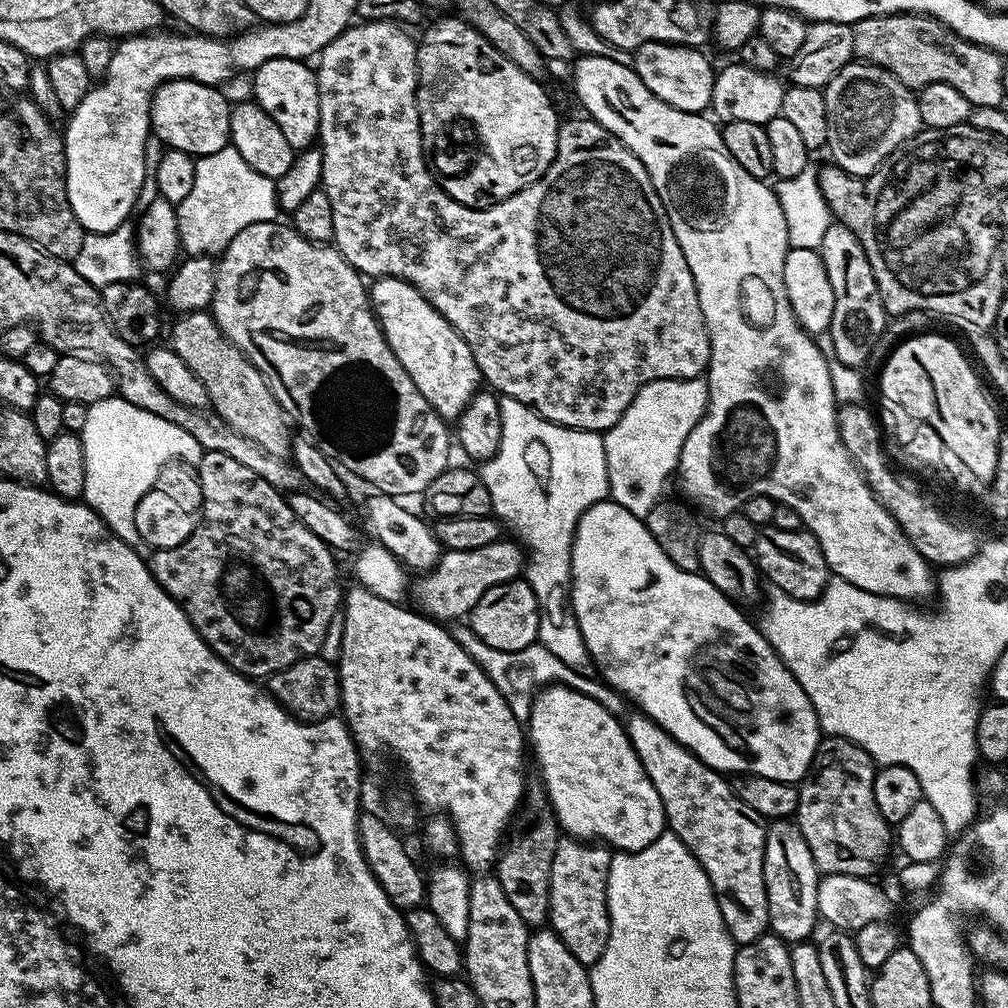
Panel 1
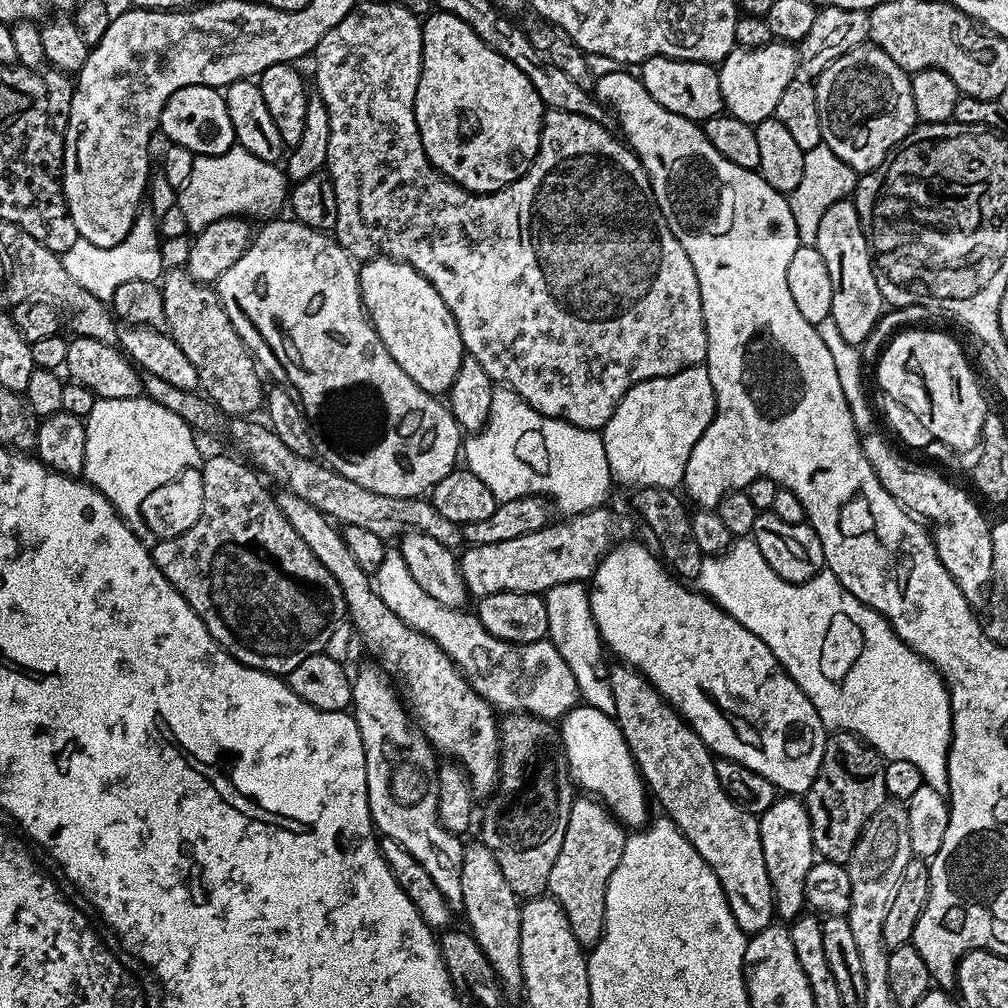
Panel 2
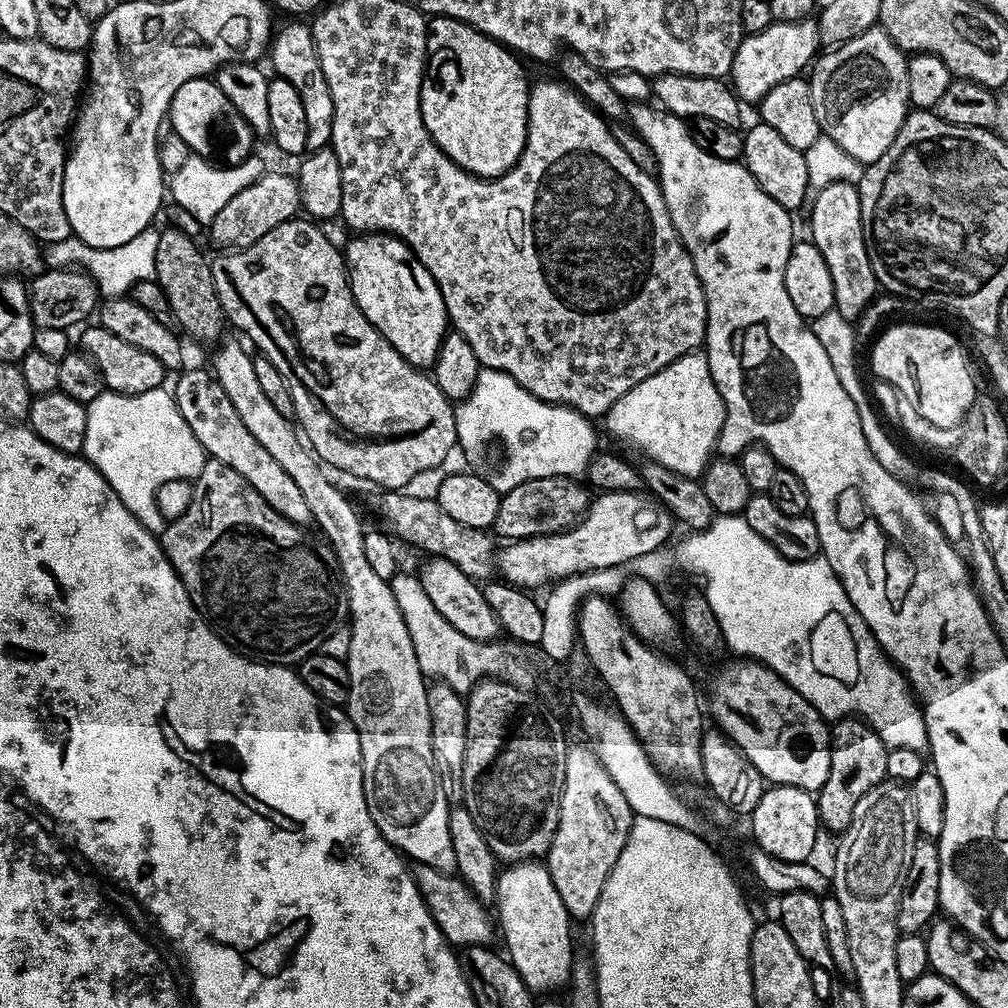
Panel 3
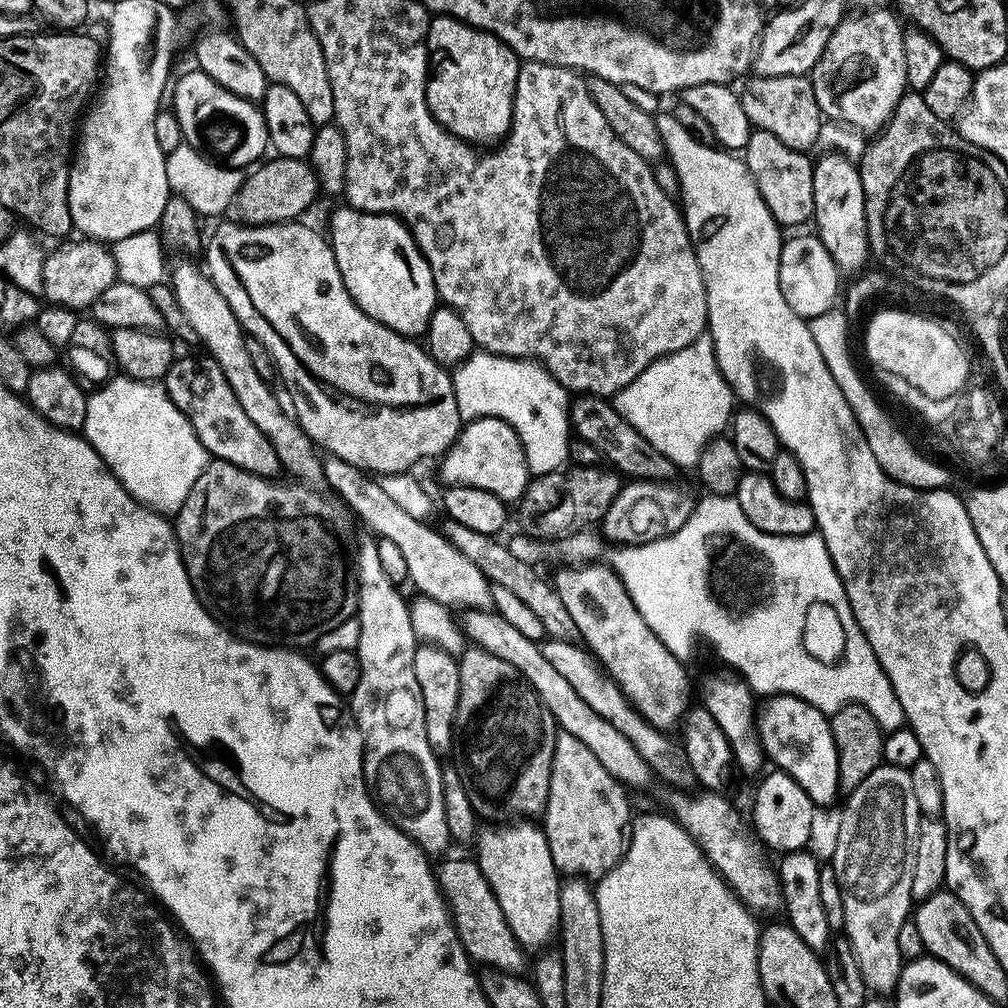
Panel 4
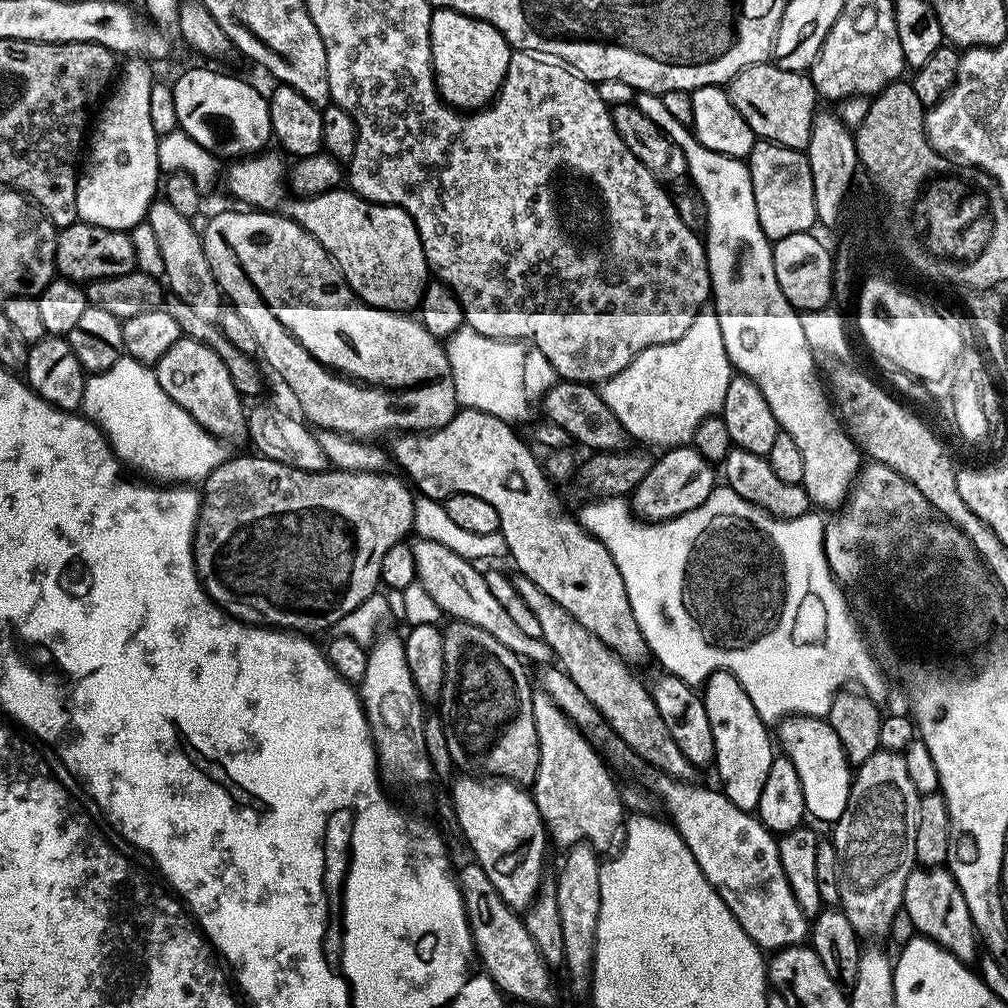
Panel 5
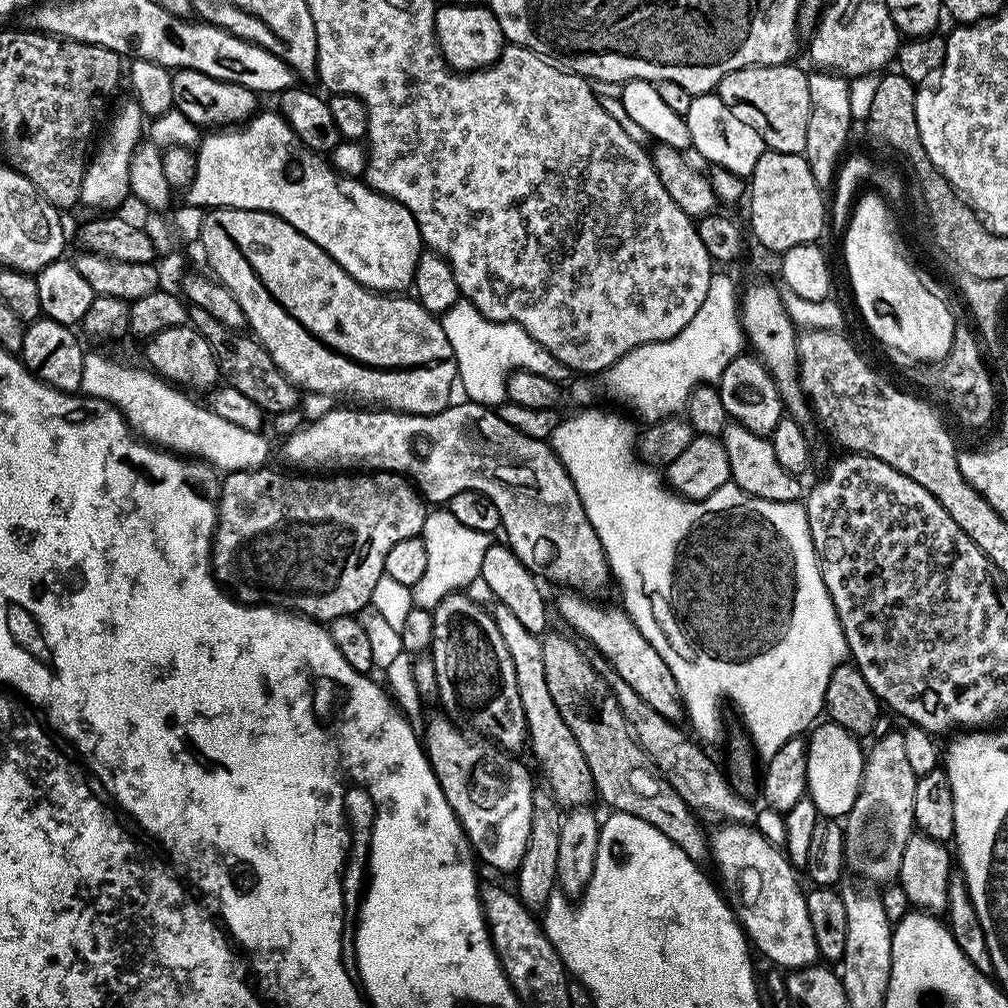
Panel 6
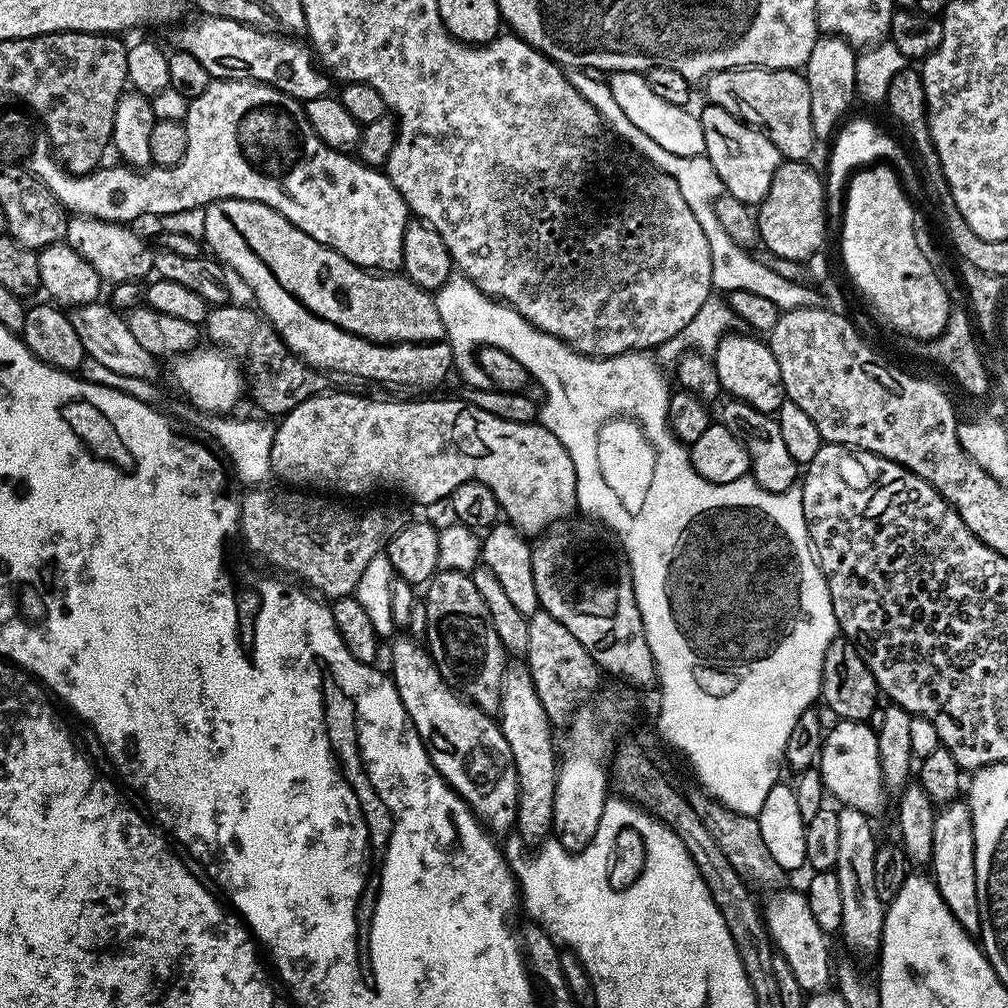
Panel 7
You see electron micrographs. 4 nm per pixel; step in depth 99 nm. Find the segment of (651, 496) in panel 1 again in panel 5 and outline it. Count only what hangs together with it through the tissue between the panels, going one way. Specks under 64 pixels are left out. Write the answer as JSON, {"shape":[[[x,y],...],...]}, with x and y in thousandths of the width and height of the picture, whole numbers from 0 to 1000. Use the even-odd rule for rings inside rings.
{"shape":[[[696,308],[685,319],[685,327],[677,331],[669,339],[661,339],[653,343],[645,343],[637,347],[609,375],[599,378],[594,382],[595,394],[609,407],[609,415],[618,423],[628,438],[636,437],[636,441],[652,440],[655,446],[673,444],[686,441],[688,427],[700,415],[713,413],[718,408],[720,399],[720,386],[724,384],[728,366],[724,355],[720,351],[720,339],[716,339],[716,323],[712,323],[712,312],[708,308]]]}

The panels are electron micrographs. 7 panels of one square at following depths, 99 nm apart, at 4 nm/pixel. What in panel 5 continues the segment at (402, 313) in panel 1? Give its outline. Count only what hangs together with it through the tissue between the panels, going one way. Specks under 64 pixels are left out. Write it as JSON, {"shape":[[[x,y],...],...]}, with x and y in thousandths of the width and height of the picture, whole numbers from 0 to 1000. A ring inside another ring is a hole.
{"shape":[[[341,185],[291,198],[291,202],[284,207],[285,213],[299,222],[325,249],[325,255],[337,267],[341,279],[349,285],[354,298],[369,306],[382,306],[385,310],[402,312],[408,311],[416,303],[421,283],[427,278],[427,267],[419,248],[417,233],[407,212],[392,206],[390,202],[372,202],[361,198],[354,190]]]}

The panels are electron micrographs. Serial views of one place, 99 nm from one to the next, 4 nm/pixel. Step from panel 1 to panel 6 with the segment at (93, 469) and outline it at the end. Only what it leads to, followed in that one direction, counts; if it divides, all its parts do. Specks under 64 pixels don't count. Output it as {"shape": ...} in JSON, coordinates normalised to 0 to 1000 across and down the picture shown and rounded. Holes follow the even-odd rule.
{"shape":[[[88,348],[83,354],[81,363],[81,383],[79,389],[84,393],[92,393],[111,401],[123,412],[131,428],[138,431],[146,439],[154,440],[172,450],[182,450],[187,454],[197,454],[203,460],[209,460],[219,469],[245,468],[248,464],[261,464],[267,459],[266,437],[261,428],[240,427],[240,423],[232,423],[232,419],[224,419],[224,415],[216,415],[209,405],[201,400],[193,401],[186,388],[172,383],[151,367],[142,364],[130,365],[127,361],[118,361],[115,357],[106,357],[97,350]]]}

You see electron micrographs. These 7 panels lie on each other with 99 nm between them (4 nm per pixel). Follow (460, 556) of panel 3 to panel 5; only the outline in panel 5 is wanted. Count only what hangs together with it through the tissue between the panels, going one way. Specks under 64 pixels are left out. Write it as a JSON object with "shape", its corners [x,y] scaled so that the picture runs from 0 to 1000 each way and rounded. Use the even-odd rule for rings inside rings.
{"shape":[[[513,570],[510,578],[514,589],[522,597],[522,601],[526,601],[530,613],[534,613],[534,617],[538,621],[536,633],[548,643],[554,654],[555,662],[569,677],[569,681],[573,681],[573,685],[577,685],[577,688],[581,688],[581,692],[585,692],[587,699],[595,705],[596,715],[604,718],[609,724],[609,728],[613,728],[613,732],[617,732],[617,736],[621,736],[621,740],[625,740],[625,744],[629,744],[629,748],[633,748],[633,752],[637,752],[647,762],[660,766],[668,774],[686,775],[687,768],[688,768],[688,758],[683,755],[681,748],[677,748],[677,744],[673,744],[673,736],[669,736],[669,732],[665,732],[665,724],[661,724],[661,716],[649,696],[644,680],[638,679],[627,668],[630,666],[625,662],[623,656],[618,655],[609,645],[605,645],[605,641],[601,641],[601,637],[593,634],[588,627],[581,625],[581,621],[577,621],[577,617],[573,617],[573,613],[569,613],[569,609],[565,609],[558,601],[554,601],[554,597],[550,597],[550,593],[546,593],[546,589],[542,589],[542,585],[530,581],[530,577],[526,577],[524,571]]]}

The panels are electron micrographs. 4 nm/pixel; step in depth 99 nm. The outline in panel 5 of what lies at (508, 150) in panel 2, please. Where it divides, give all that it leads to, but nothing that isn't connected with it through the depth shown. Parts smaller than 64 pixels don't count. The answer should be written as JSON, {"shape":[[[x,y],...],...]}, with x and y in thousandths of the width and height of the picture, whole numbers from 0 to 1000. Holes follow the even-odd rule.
{"shape":[[[432,9],[427,18],[427,54],[433,87],[440,102],[453,109],[475,109],[496,91],[510,49],[486,22],[451,12]]]}

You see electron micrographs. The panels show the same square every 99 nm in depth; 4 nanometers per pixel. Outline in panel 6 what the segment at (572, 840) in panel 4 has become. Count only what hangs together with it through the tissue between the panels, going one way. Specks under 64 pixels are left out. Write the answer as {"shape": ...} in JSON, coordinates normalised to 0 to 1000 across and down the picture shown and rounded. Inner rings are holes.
{"shape":[[[492,599],[490,610],[494,629],[498,629],[498,637],[502,637],[502,645],[506,645],[506,657],[510,657],[510,673],[514,673],[514,692],[518,692],[518,704],[524,717],[526,743],[544,773],[541,774],[543,782],[561,803],[586,799],[586,794],[591,790],[591,781],[585,760],[581,760],[581,748],[577,748],[573,732],[565,728],[565,720],[558,716],[558,708],[554,708],[554,700],[550,700],[550,692],[546,692],[546,685],[542,681],[542,665],[538,658],[537,632],[522,625],[522,621],[514,617],[508,606],[502,605],[502,601]]]}

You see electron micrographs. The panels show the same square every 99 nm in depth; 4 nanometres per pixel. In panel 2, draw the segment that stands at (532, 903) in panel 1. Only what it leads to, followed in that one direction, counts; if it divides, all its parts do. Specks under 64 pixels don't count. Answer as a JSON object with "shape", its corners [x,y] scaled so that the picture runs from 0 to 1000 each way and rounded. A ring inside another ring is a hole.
{"shape":[[[509,706],[501,709],[495,715],[496,720],[496,769],[493,773],[490,785],[483,791],[484,799],[480,802],[480,811],[475,811],[474,821],[476,817],[475,832],[490,847],[490,852],[494,855],[494,863],[502,870],[502,875],[506,883],[517,894],[523,895],[532,892],[533,889],[539,889],[544,885],[544,876],[546,875],[546,863],[550,860],[550,855],[554,851],[554,843],[558,843],[558,831],[562,831],[562,815],[565,815],[565,804],[569,793],[569,779],[567,771],[563,768],[563,757],[560,754],[560,743],[556,740],[556,727],[553,719],[547,714],[539,714],[537,710],[527,710],[524,706]]]}

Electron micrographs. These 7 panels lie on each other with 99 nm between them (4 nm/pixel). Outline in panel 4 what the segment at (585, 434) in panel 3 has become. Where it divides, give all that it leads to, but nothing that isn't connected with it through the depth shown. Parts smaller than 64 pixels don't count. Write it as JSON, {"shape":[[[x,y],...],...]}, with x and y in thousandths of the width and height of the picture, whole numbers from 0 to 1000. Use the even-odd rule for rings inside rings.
{"shape":[[[472,347],[451,366],[448,382],[457,418],[489,413],[512,428],[528,472],[550,468],[564,459],[565,390],[543,369],[539,361],[526,356],[507,357],[504,353]],[[496,373],[504,373],[504,397],[496,397],[492,390]]]}

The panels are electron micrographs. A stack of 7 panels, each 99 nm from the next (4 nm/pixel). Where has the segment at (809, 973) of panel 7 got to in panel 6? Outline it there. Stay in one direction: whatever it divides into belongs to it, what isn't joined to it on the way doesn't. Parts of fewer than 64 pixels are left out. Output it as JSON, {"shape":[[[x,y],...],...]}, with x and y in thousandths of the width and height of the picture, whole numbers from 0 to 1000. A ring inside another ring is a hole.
{"shape":[[[715,816],[714,821],[704,825],[704,853],[710,856],[714,864],[713,876],[720,882],[720,892],[726,898],[727,905],[735,921],[738,922],[745,939],[755,944],[762,952],[767,952],[774,962],[805,960],[811,955],[813,943],[812,935],[808,935],[808,919],[804,907],[800,904],[800,885],[794,882],[791,862],[787,861],[781,848],[771,838],[765,837],[753,821],[745,817]]]}

